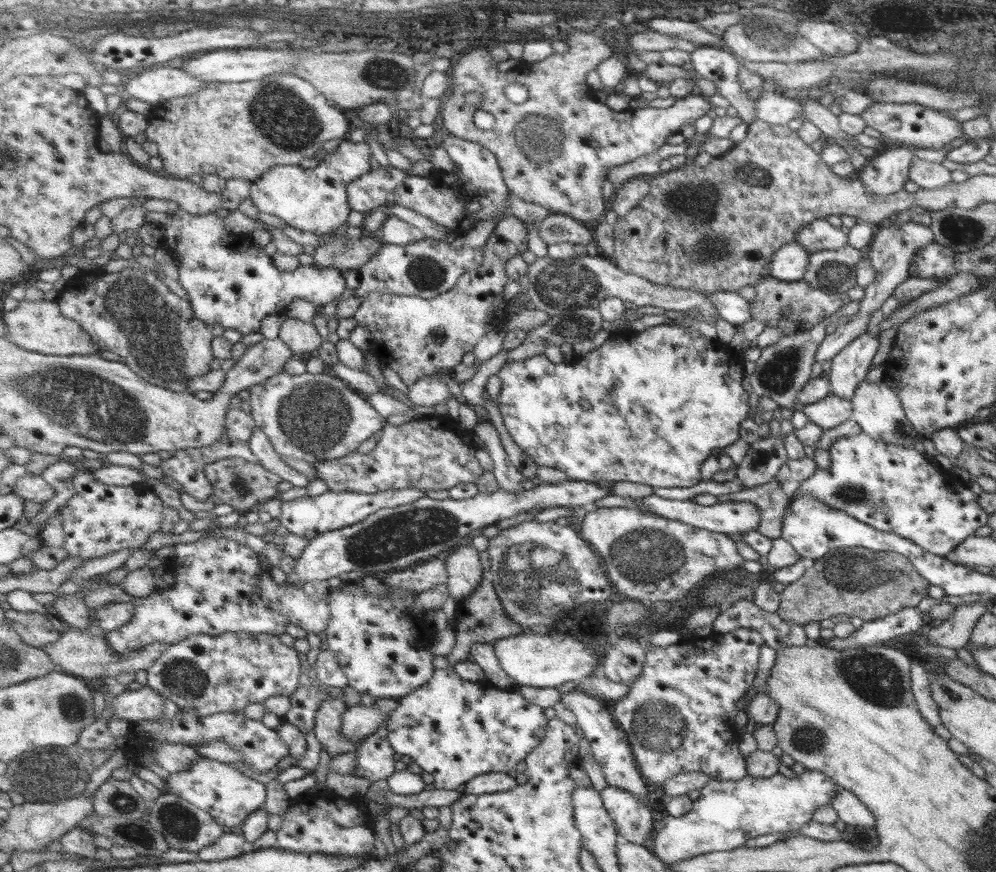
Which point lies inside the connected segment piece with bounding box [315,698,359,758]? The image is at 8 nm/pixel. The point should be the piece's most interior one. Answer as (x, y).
(329, 722)

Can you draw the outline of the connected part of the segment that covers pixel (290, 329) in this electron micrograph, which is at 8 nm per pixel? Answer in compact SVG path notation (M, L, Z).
M289 317L284 323L280 338L283 338L284 342L286 342L295 353L314 352L314 350L318 350L325 341L313 323L292 317Z

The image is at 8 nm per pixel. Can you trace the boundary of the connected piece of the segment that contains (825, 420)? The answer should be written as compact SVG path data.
M830 394L818 402L802 404L800 411L808 416L810 422L828 430L850 419L853 408L851 400Z

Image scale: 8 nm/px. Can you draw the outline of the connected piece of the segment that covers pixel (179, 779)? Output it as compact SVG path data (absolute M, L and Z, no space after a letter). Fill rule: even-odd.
M204 757L196 760L196 763L191 770L172 774L166 781L164 793L172 793L188 799L192 804L212 814L222 826L230 828L241 827L248 817L266 804L268 792L263 782L252 780L242 772L229 767L226 762L216 759Z

